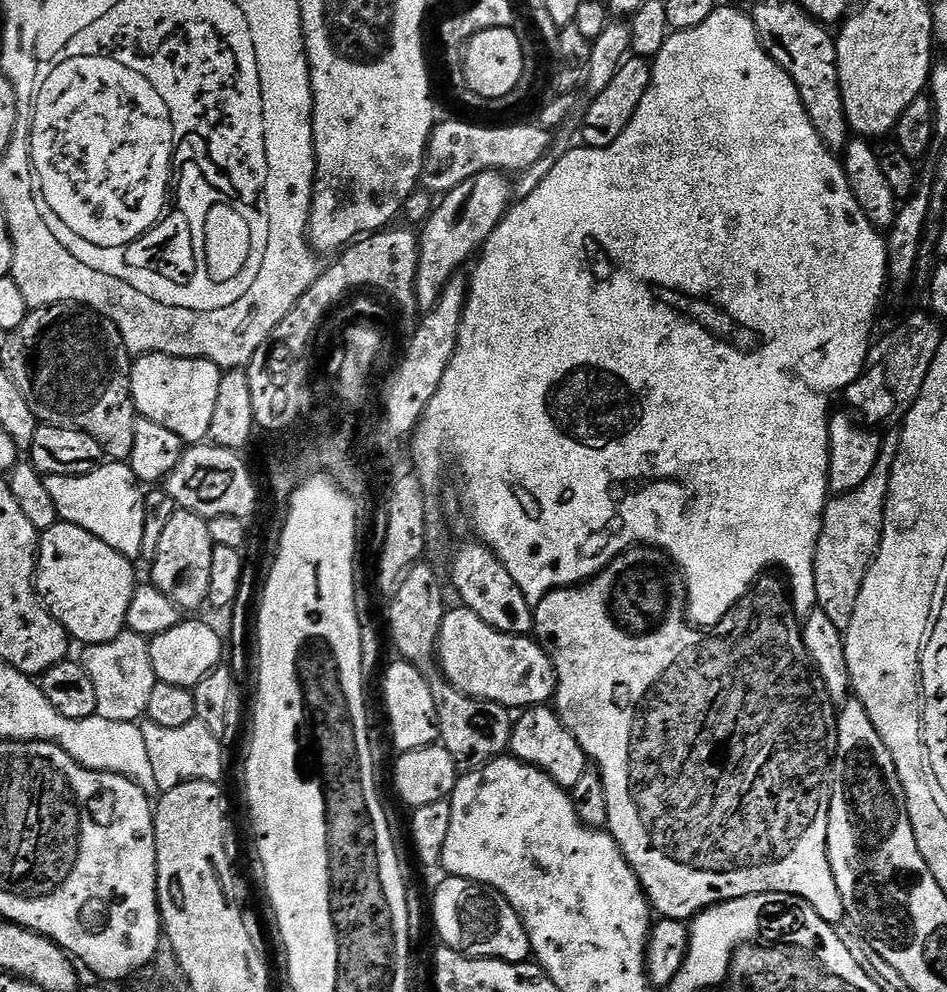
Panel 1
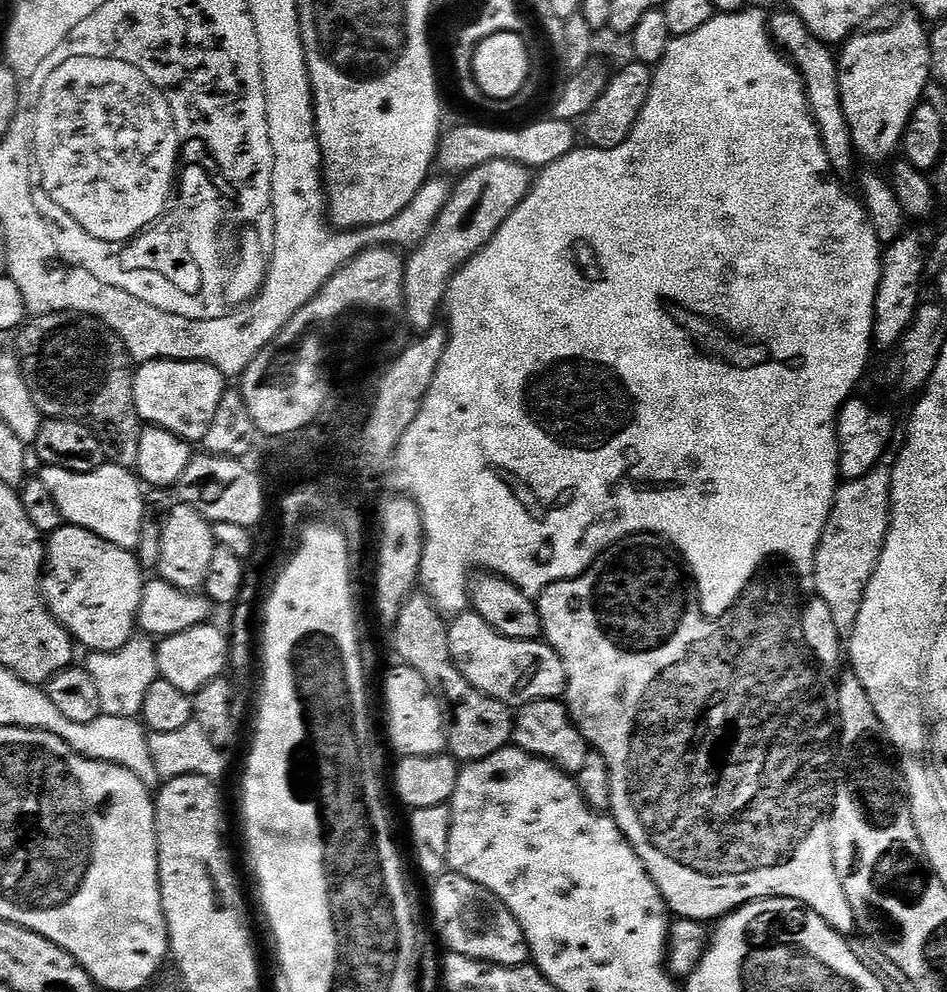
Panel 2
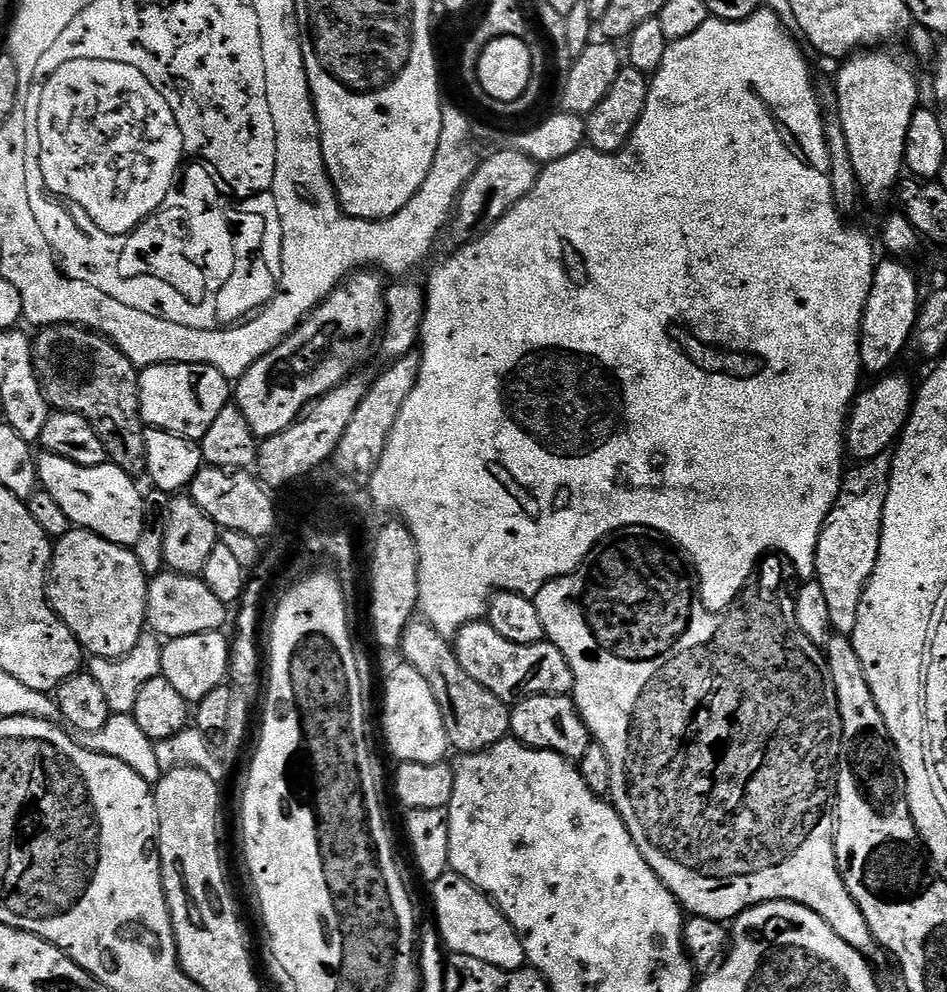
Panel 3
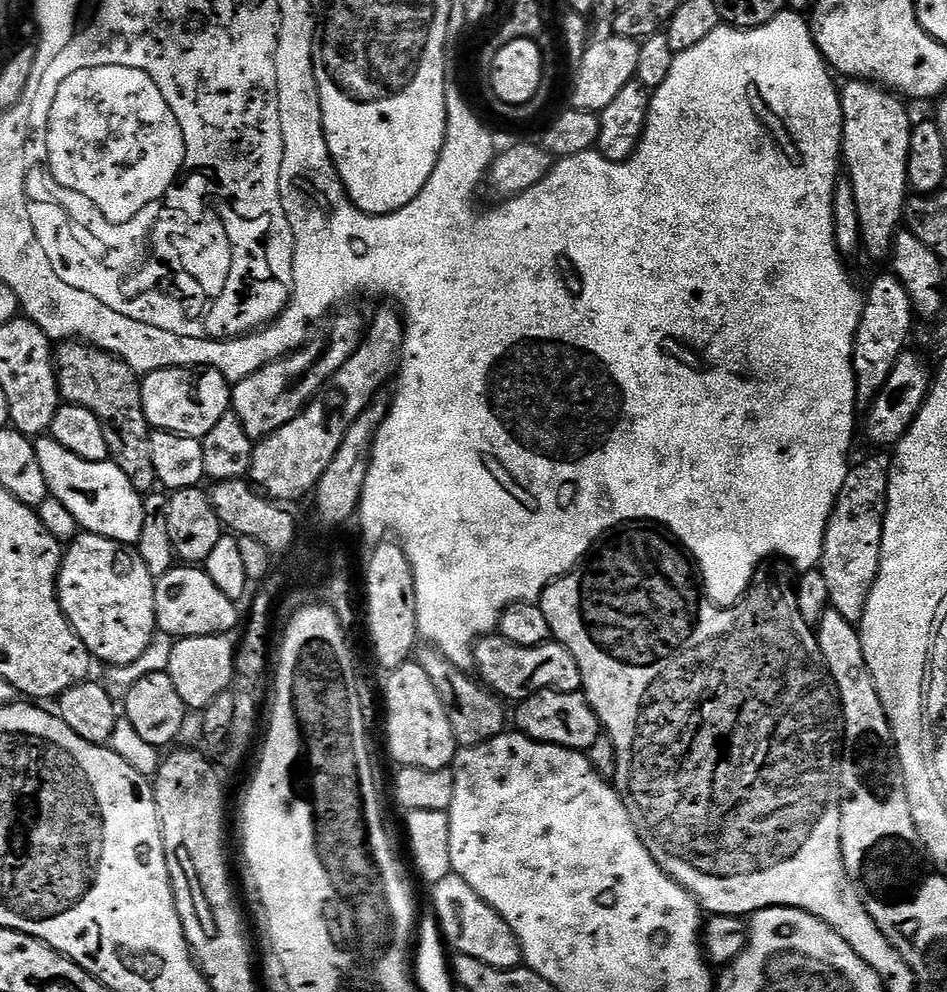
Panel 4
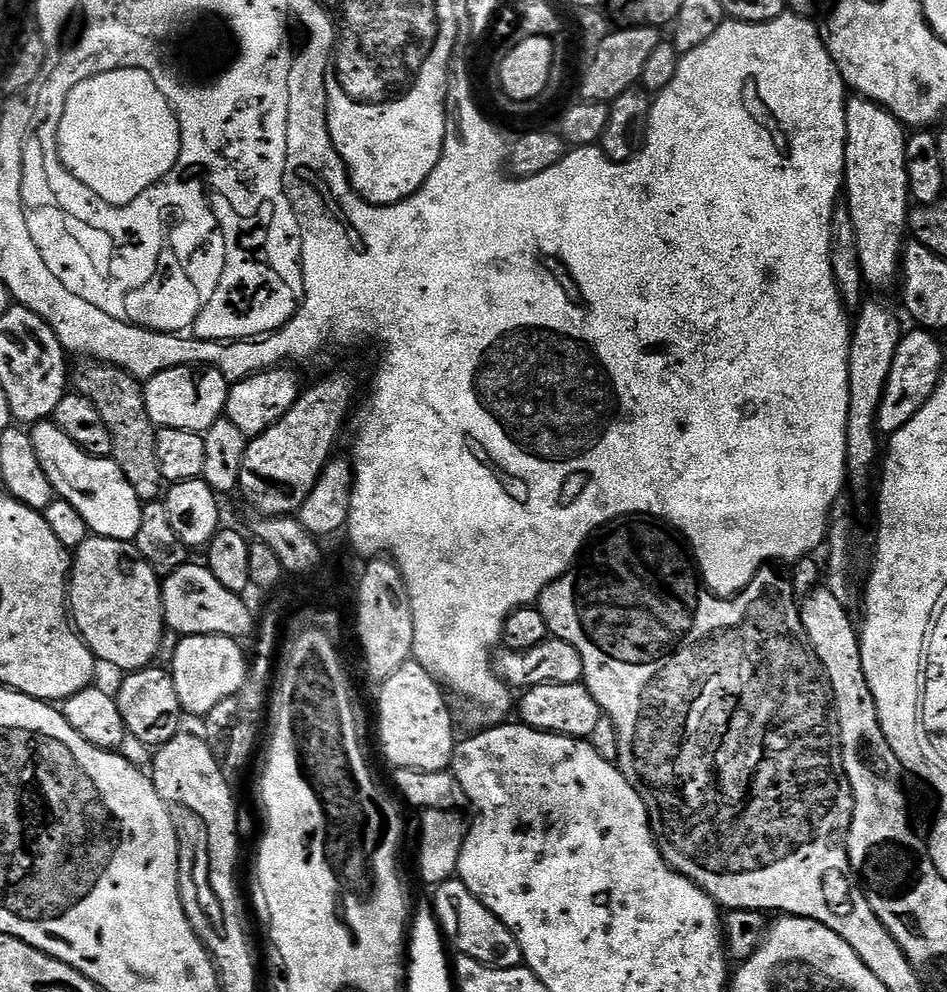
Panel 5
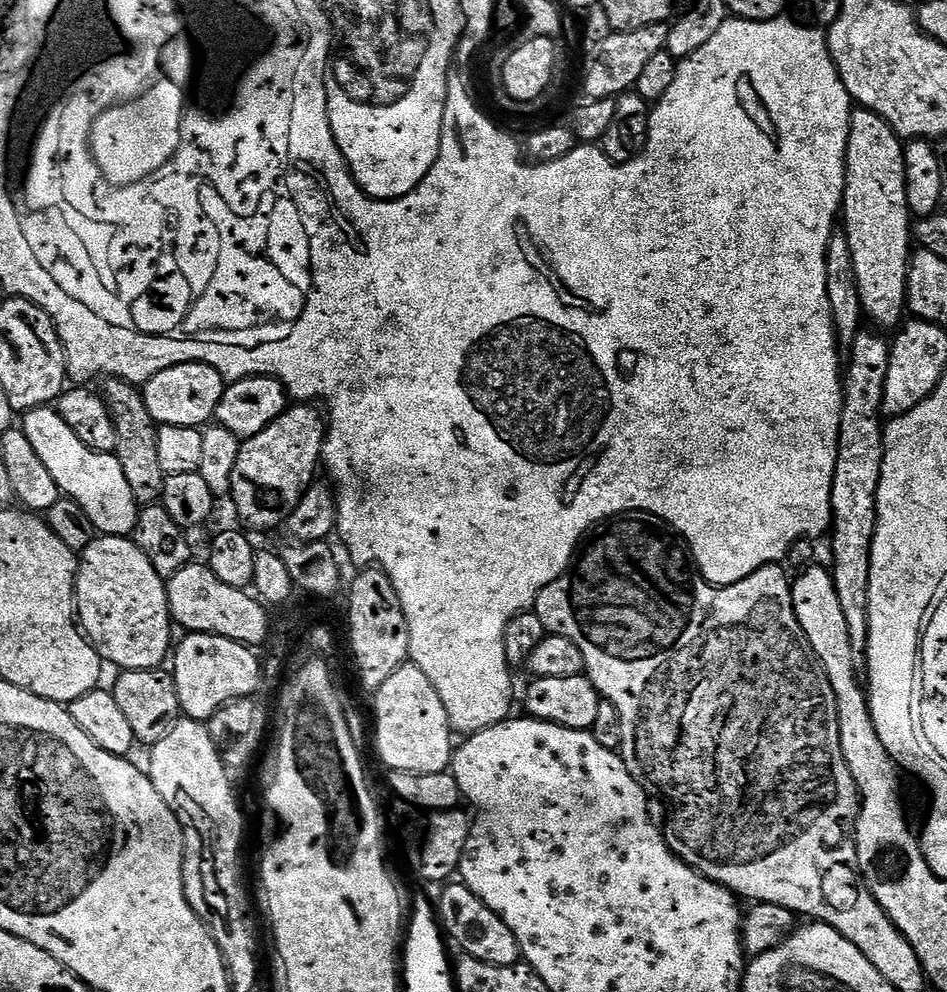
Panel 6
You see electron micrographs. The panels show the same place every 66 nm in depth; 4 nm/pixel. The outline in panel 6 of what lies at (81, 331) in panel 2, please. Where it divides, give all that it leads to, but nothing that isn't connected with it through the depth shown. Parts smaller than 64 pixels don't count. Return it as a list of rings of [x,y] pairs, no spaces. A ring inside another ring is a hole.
[[[109,379],[102,389],[112,419],[116,422],[116,451],[120,459],[122,474],[126,474],[126,482],[130,482],[130,494],[134,494],[137,505],[161,503],[164,494],[165,474],[162,462],[158,459],[158,427],[154,418],[150,418],[150,410],[146,410],[141,389],[125,380]]]

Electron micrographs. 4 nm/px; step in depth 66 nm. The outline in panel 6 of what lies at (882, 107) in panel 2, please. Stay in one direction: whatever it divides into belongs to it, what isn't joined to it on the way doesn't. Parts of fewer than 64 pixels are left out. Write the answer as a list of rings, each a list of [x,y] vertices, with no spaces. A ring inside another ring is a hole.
[[[857,107],[853,111],[850,122],[842,205],[842,230],[847,234],[850,250],[854,253],[854,270],[858,274],[858,294],[862,294],[865,317],[871,323],[873,320],[877,324],[873,324],[877,329],[899,329],[906,316],[908,266],[914,252],[914,228],[910,223],[908,199],[906,198],[904,144],[901,137],[896,135],[896,131],[881,116],[874,114],[868,108]]]

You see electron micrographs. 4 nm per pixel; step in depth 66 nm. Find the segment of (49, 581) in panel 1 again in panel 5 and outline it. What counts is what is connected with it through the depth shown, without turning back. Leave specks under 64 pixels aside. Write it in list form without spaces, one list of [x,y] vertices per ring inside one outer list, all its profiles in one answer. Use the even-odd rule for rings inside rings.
[[[92,534],[82,546],[74,549],[72,574],[68,577],[70,619],[101,665],[121,668],[121,673],[127,674],[147,668],[157,659],[166,629],[161,583],[161,577],[156,576],[138,554],[135,543]]]

